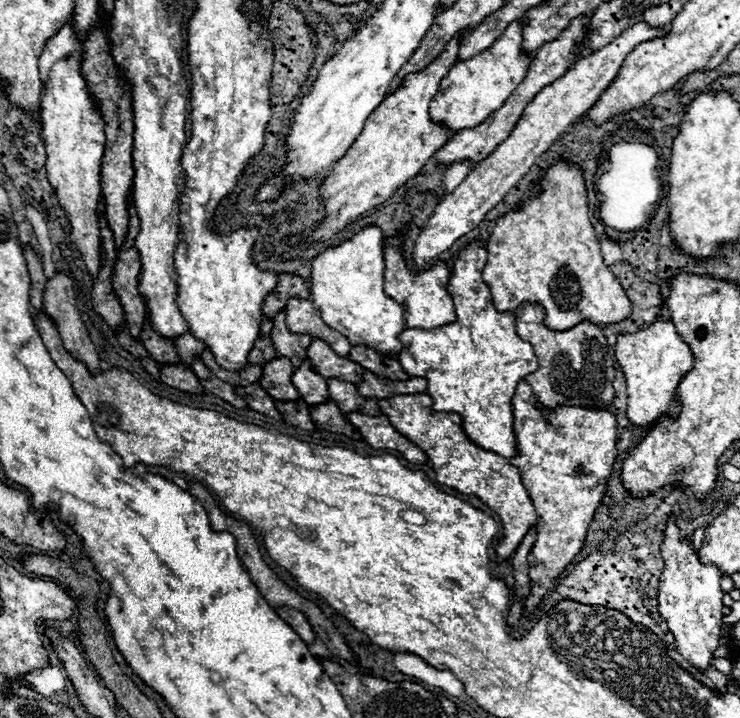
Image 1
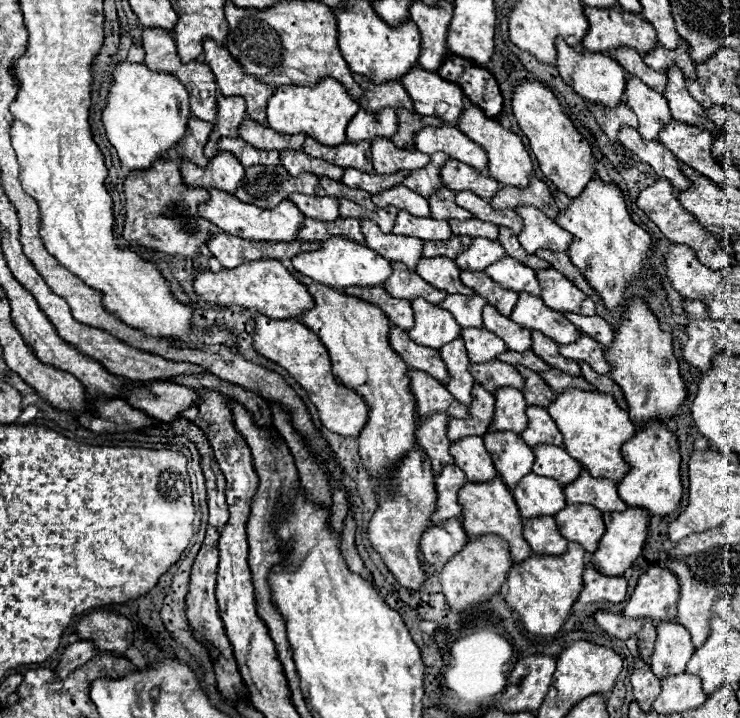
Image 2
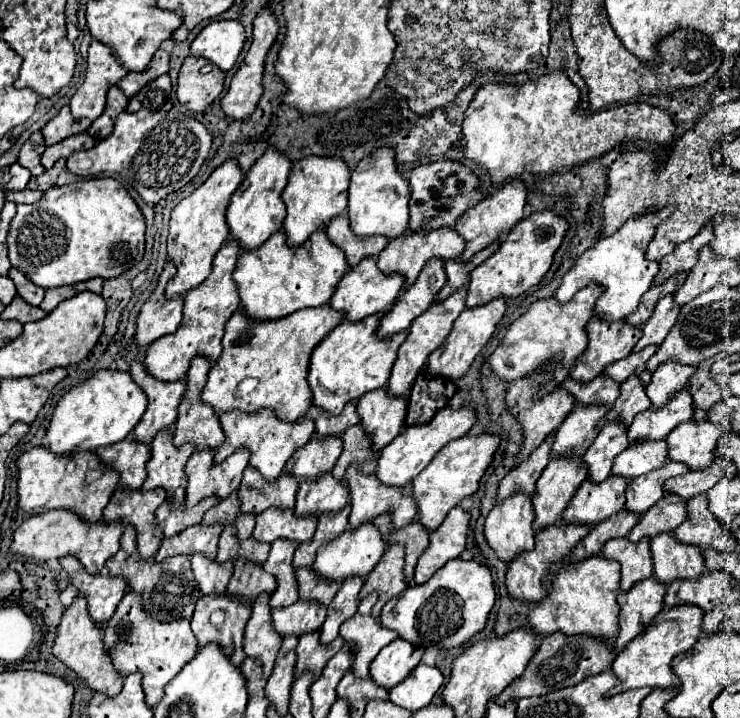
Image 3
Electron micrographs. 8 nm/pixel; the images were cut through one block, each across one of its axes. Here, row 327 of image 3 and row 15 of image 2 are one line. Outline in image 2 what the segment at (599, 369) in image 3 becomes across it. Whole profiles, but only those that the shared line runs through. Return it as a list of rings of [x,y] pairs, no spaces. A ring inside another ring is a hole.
[[[584,6],[584,12],[588,16],[590,28],[588,28],[588,34],[584,36],[582,44],[588,52],[610,54],[612,50],[626,46],[626,48],[638,50],[638,54],[648,54],[660,46],[660,42],[656,40],[656,32],[652,32],[652,24],[644,22],[644,18],[640,18],[640,16],[628,14],[626,10],[620,10],[620,8],[618,10],[596,10],[596,8]]]

